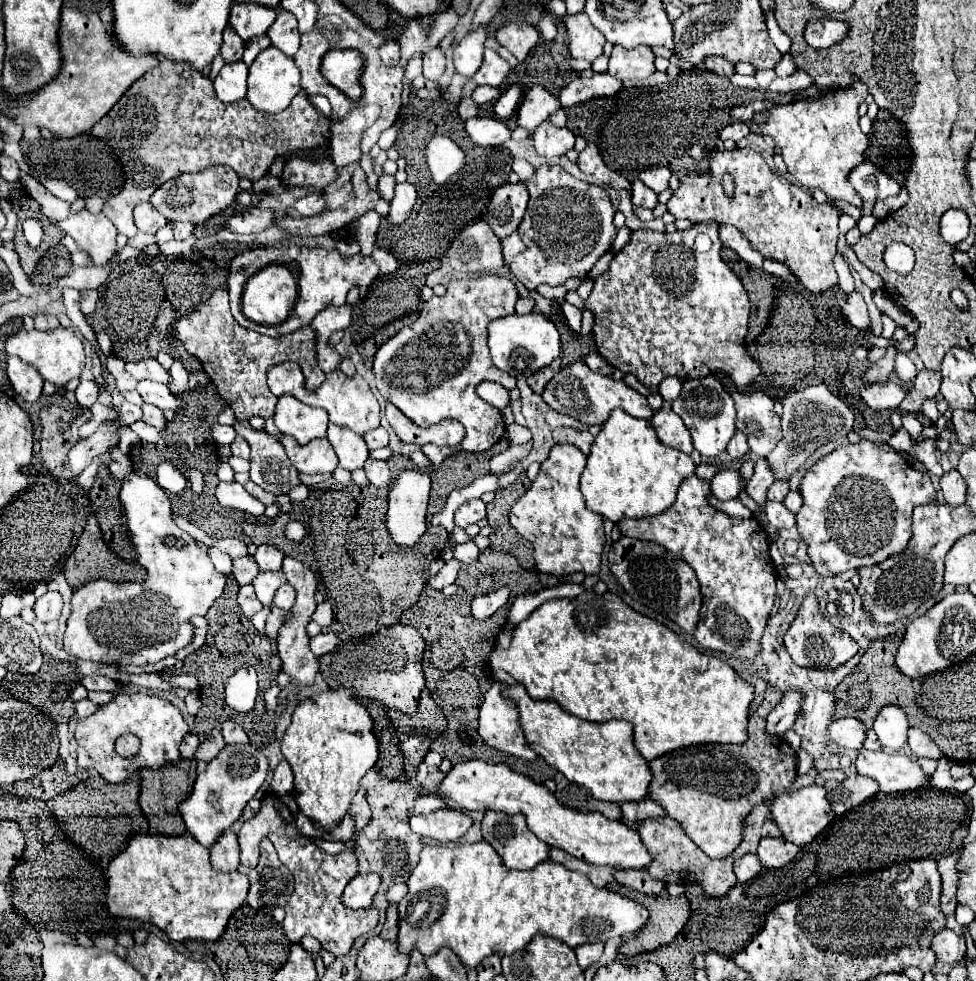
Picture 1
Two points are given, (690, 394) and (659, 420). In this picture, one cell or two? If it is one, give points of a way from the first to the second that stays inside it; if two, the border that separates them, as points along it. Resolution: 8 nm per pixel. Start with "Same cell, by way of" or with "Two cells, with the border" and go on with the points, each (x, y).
Two cells, with the border (671, 410), (681, 417), (685, 427), (689, 430), (694, 449)

